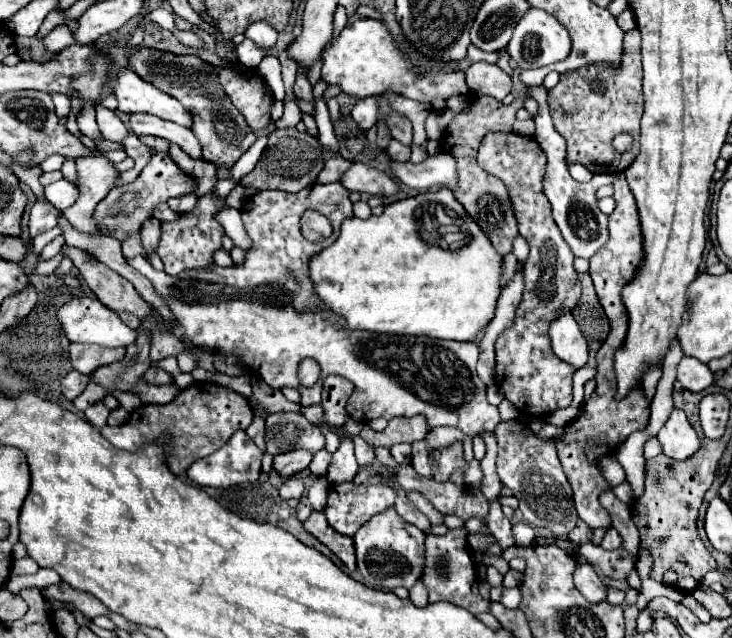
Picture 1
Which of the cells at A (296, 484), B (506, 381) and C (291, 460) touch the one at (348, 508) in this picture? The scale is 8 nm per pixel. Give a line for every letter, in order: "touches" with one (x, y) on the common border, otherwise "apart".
A: apart
B: apart
C: apart

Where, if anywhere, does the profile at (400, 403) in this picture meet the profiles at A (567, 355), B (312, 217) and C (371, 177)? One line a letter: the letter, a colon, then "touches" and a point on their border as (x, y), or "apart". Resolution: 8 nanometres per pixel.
A: apart
B: touches (324, 216)
C: touches (343, 186)

